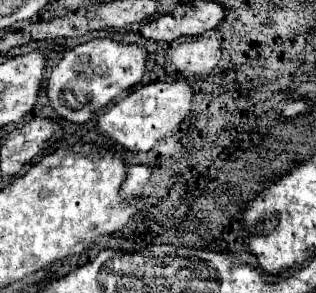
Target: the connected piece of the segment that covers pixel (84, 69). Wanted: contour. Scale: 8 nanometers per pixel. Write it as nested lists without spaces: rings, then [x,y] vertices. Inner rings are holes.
[[[110,37],[82,43],[68,51],[48,77],[46,91],[50,97],[50,105],[66,121],[86,123],[90,115],[106,107],[114,97],[138,85],[144,77],[146,63],[148,63],[146,47],[138,47],[134,43],[124,43]]]

